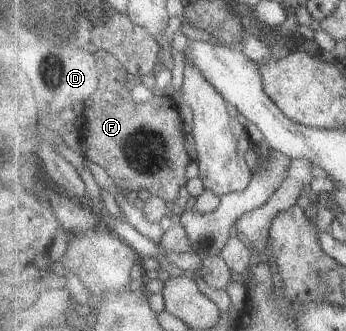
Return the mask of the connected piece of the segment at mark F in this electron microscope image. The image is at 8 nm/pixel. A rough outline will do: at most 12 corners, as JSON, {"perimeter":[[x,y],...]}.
{"perimeter":[[112,54],[84,101],[86,159],[175,201],[193,159],[171,96],[135,103]]}

